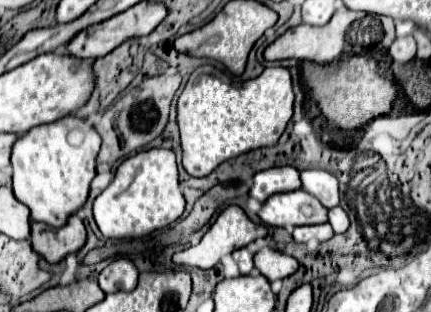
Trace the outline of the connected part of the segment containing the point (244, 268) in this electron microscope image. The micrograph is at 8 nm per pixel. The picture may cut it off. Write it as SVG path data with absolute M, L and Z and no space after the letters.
M246 248L234 250L234 252L232 252L232 258L236 260L240 274L250 274L250 272L254 270L254 254L248 252Z

